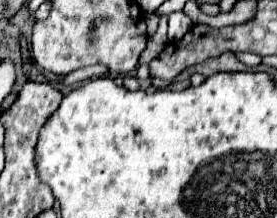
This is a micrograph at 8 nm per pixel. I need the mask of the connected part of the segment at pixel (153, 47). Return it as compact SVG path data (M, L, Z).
M160 16L159 26L154 35L148 37L147 46L139 57L140 64L148 64L153 58L156 58L159 53L169 43L167 37L168 16Z

